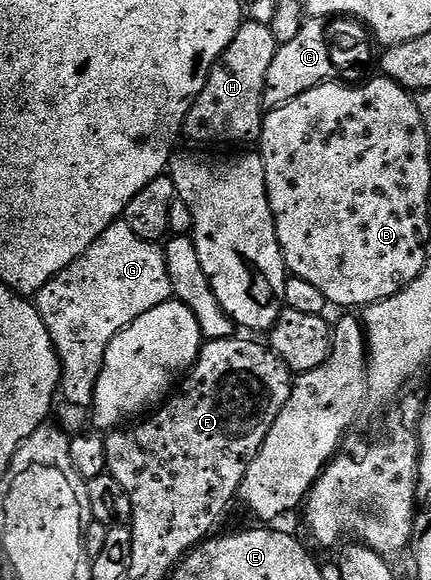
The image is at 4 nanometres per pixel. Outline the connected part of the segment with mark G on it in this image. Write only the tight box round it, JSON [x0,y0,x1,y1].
[36,221,173,409]

